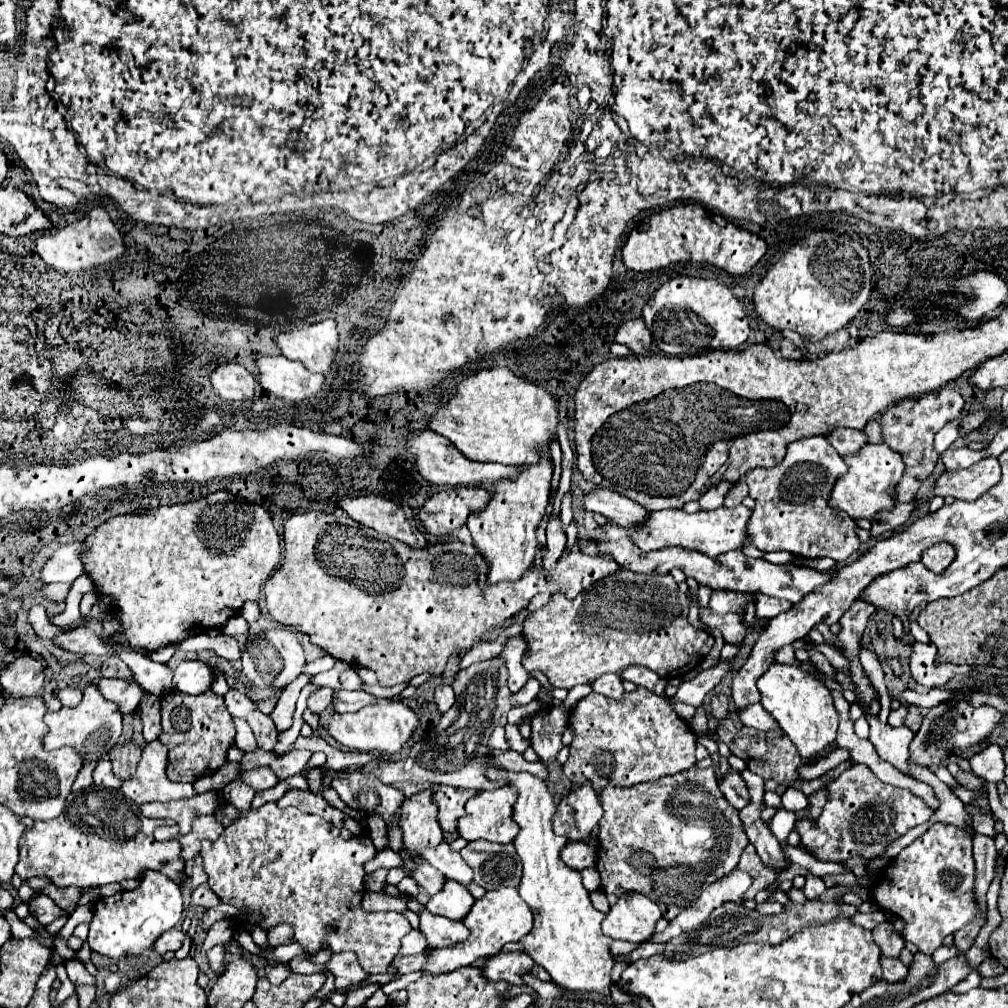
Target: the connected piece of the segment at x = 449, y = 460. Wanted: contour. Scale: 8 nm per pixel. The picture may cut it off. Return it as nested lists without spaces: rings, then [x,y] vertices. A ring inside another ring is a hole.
[[[423,430],[417,432],[409,438],[409,452],[413,454],[417,462],[419,474],[429,480],[431,484],[441,484],[441,486],[475,486],[481,482],[499,482],[499,480],[515,480],[517,474],[521,474],[521,468],[517,466],[503,466],[503,464],[483,464],[483,462],[471,462],[467,456],[461,456],[445,436]]]

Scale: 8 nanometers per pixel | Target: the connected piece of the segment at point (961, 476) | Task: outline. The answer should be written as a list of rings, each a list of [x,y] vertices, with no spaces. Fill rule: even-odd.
[[[989,456],[965,470],[955,470],[955,472],[947,470],[941,476],[937,476],[933,484],[933,496],[943,496],[943,498],[953,496],[955,500],[971,502],[981,498],[999,480],[1001,480],[999,460]]]

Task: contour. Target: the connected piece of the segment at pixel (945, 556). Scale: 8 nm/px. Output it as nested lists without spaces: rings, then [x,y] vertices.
[[[941,542],[941,544],[935,544],[931,546],[929,550],[923,552],[923,558],[921,562],[935,574],[941,574],[955,558],[955,548],[947,542]]]

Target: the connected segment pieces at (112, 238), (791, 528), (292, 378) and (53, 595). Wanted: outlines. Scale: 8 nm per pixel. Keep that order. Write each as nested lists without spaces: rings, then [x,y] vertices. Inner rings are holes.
[[[93,208],[87,216],[85,226],[69,224],[69,226],[57,230],[57,232],[45,234],[45,236],[37,238],[35,250],[45,260],[47,266],[63,270],[63,272],[79,272],[79,270],[85,270],[85,268],[107,266],[107,264],[119,260],[127,252],[127,246],[123,242],[119,228],[111,222],[109,214],[103,208]]]
[[[813,436],[813,438],[801,438],[787,446],[787,456],[781,464],[773,468],[755,468],[747,474],[749,484],[749,496],[755,498],[755,508],[749,520],[749,540],[763,552],[775,552],[775,550],[787,550],[805,558],[817,558],[817,556],[829,556],[837,562],[847,560],[853,556],[861,540],[857,538],[857,522],[851,516],[837,514],[833,508],[829,508],[829,496],[833,492],[833,484],[837,482],[837,476],[847,472],[845,460],[839,456],[839,452],[825,440],[825,436]]]
[[[263,356],[257,368],[261,386],[291,404],[301,404],[325,390],[325,376],[311,374],[301,362],[285,356]]]
[[[68,583],[45,584],[45,586],[41,588],[41,594],[43,594],[43,598],[53,600],[53,602],[65,602],[70,587],[71,584]]]

